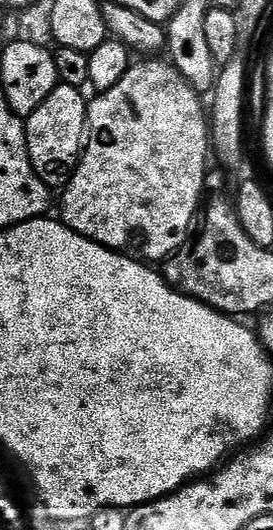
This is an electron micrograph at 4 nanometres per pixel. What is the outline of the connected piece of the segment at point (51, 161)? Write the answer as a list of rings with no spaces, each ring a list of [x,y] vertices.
[[[57,86],[48,96],[48,100],[44,100],[44,104],[40,104],[40,108],[36,108],[36,112],[32,112],[30,117],[25,119],[26,130],[26,148],[30,154],[31,164],[34,166],[34,172],[46,186],[49,188],[62,188],[69,182],[70,177],[74,174],[74,169],[78,167],[84,149],[84,139],[88,134],[86,125],[86,107],[88,105],[87,95],[82,95],[83,91],[76,86]]]

